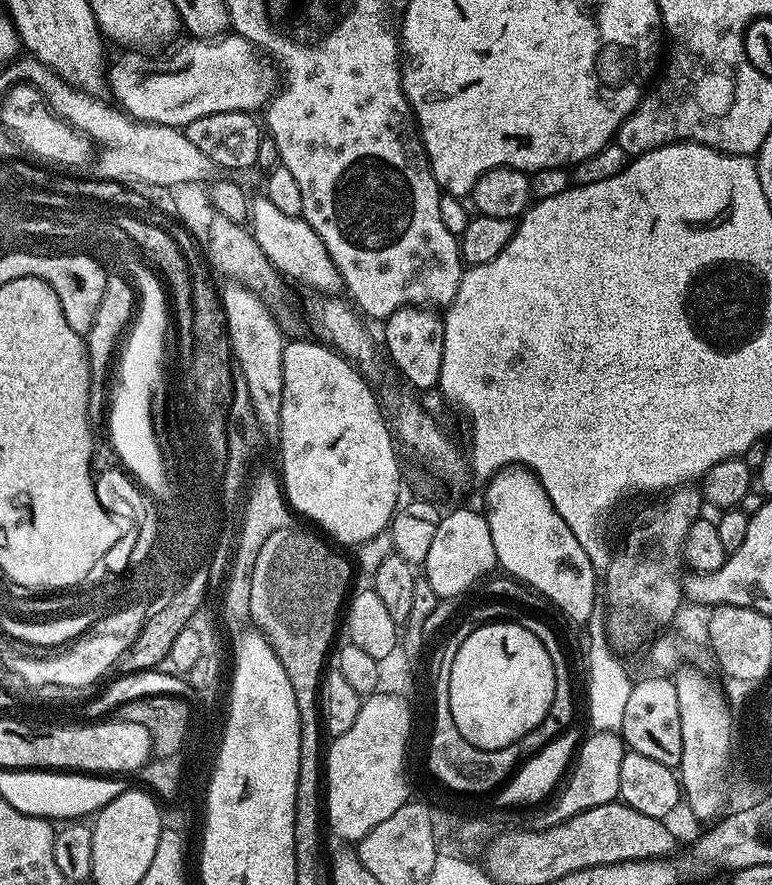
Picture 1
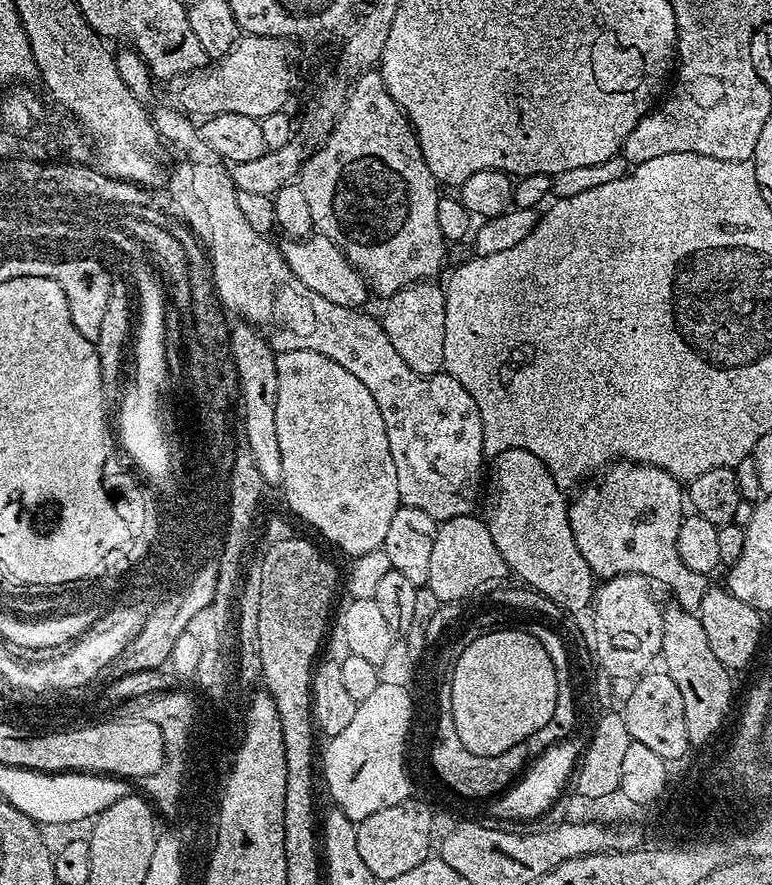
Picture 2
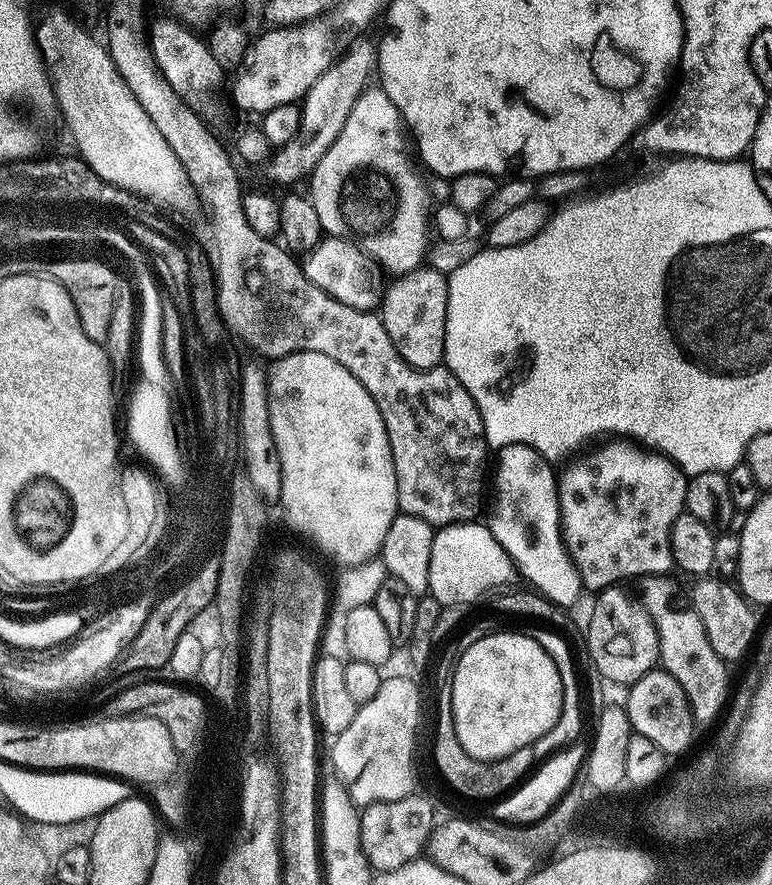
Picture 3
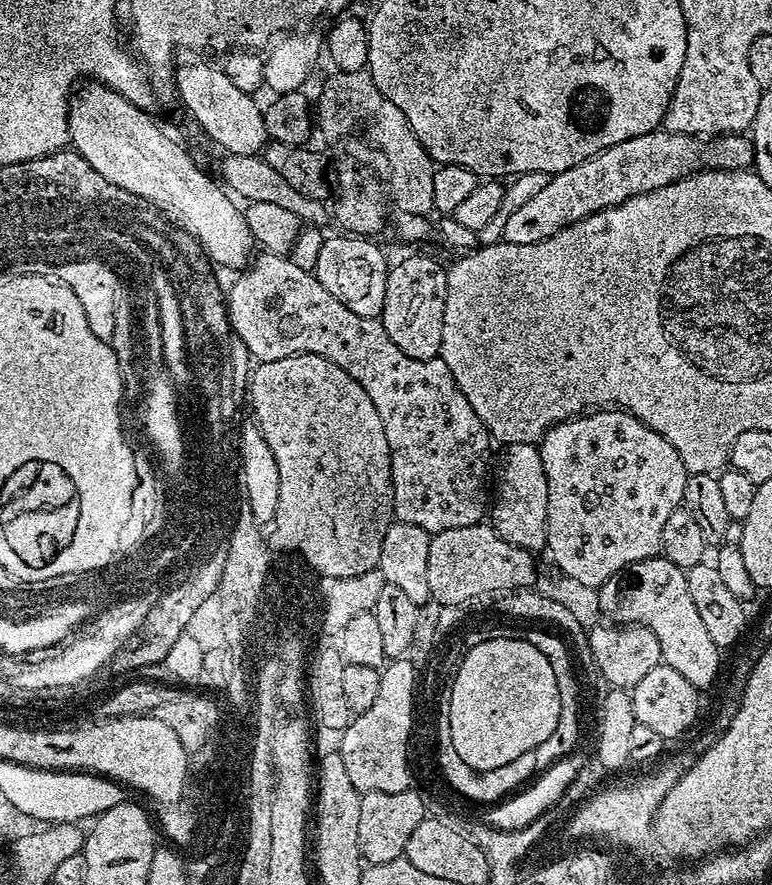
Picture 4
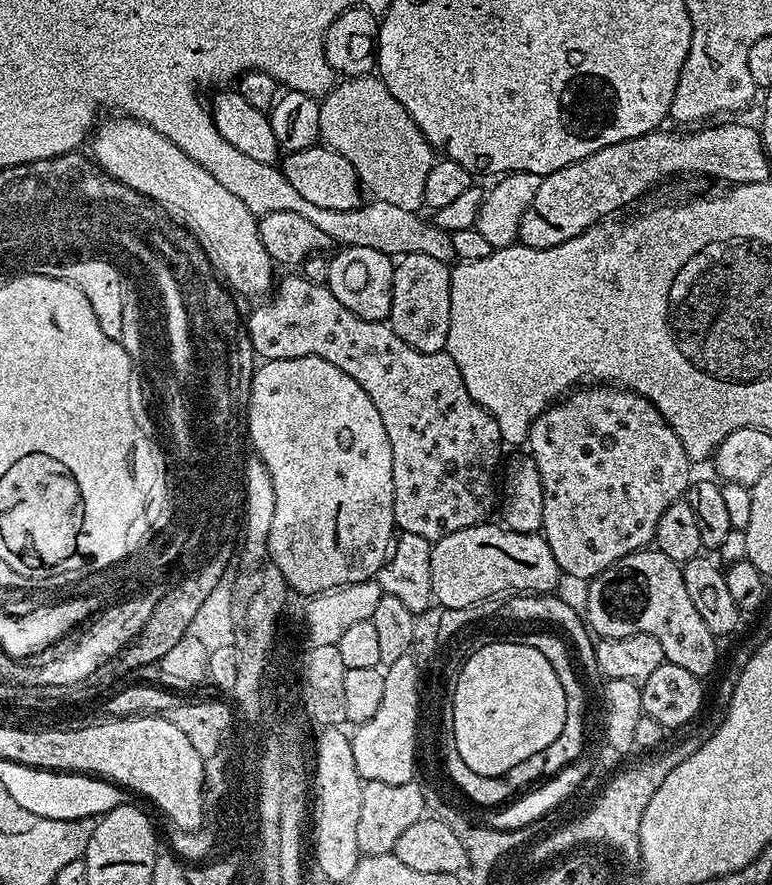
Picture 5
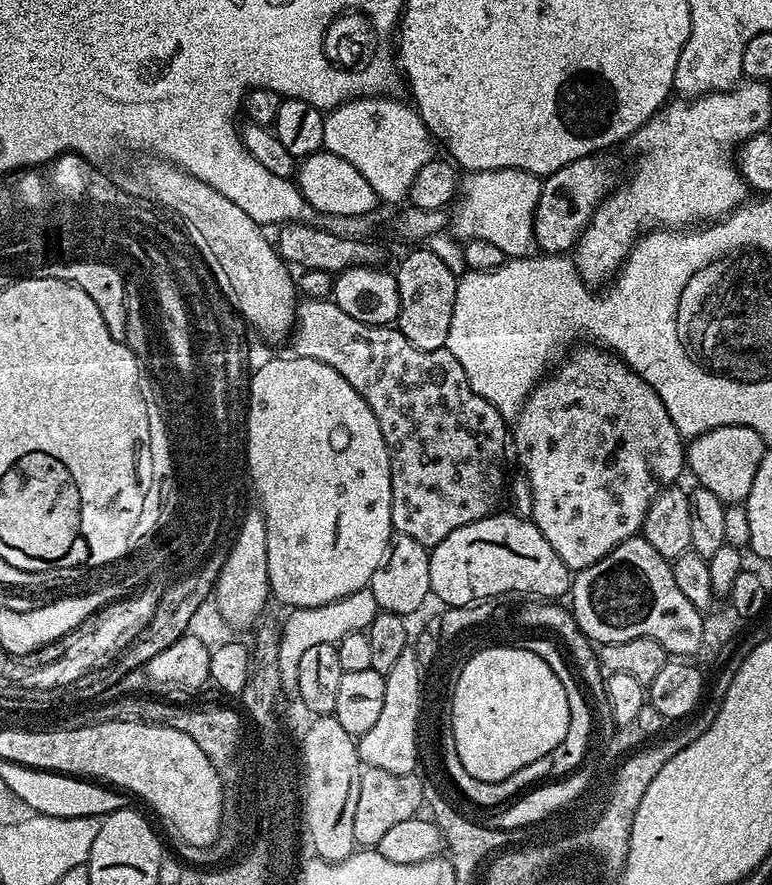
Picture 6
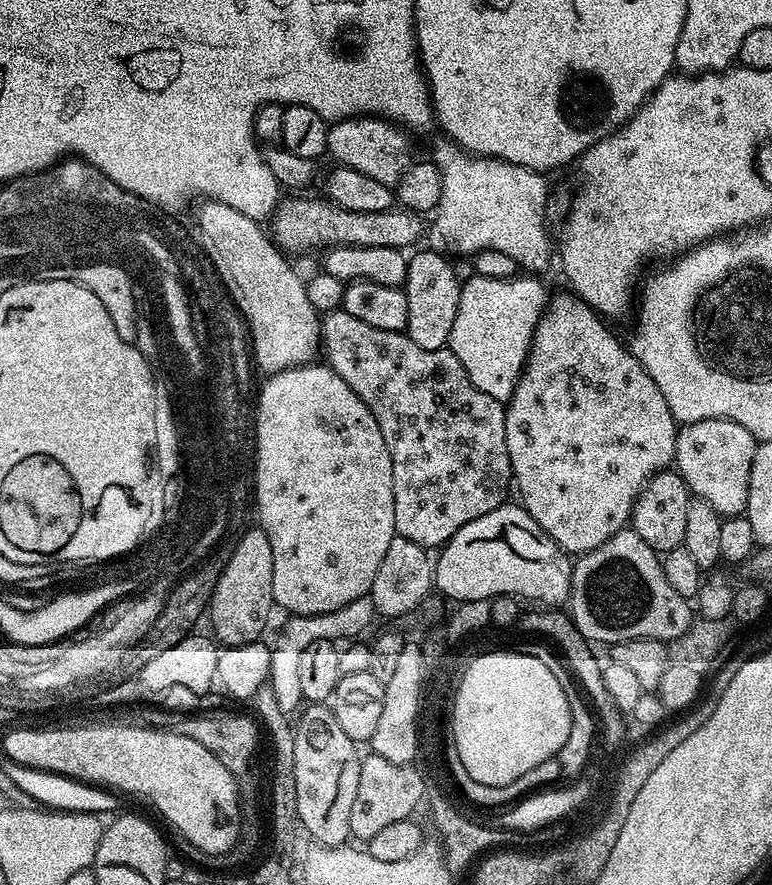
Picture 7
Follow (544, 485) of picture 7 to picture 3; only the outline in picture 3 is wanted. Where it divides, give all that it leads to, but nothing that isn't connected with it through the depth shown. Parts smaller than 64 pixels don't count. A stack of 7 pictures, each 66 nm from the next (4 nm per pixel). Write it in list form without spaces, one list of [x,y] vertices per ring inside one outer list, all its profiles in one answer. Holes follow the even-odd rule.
[[[616,438],[613,444],[604,444],[589,456],[576,460],[559,473],[560,532],[573,566],[581,576],[583,587],[603,590],[622,581],[641,576],[659,576],[673,571],[670,550],[670,530],[674,518],[685,511],[684,499],[689,477],[676,463],[636,442]]]

